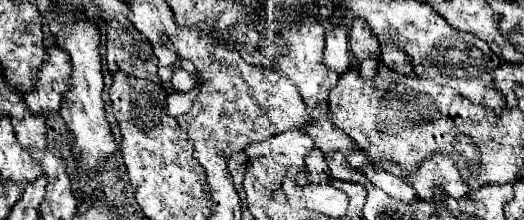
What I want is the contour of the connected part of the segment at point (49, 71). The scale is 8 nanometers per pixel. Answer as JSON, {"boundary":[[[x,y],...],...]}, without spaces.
{"boundary":[[[57,45],[47,47],[47,59],[39,71],[39,83],[31,95],[25,97],[27,107],[33,115],[51,117],[61,111],[63,95],[61,91],[69,91],[71,79],[71,61],[69,55]]]}

